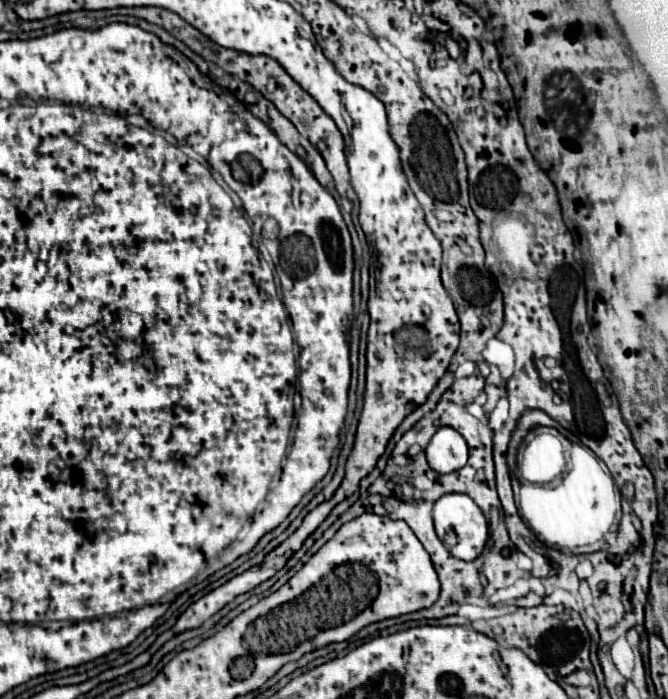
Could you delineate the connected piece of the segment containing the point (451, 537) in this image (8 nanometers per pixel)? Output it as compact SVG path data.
M445 494L433 506L433 520L439 540L459 560L475 560L489 538L489 526L481 508L467 494Z

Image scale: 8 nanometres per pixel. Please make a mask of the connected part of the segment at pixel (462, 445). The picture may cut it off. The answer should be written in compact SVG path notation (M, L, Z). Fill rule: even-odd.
M443 426L427 444L425 454L427 462L467 462L467 442L457 430Z

